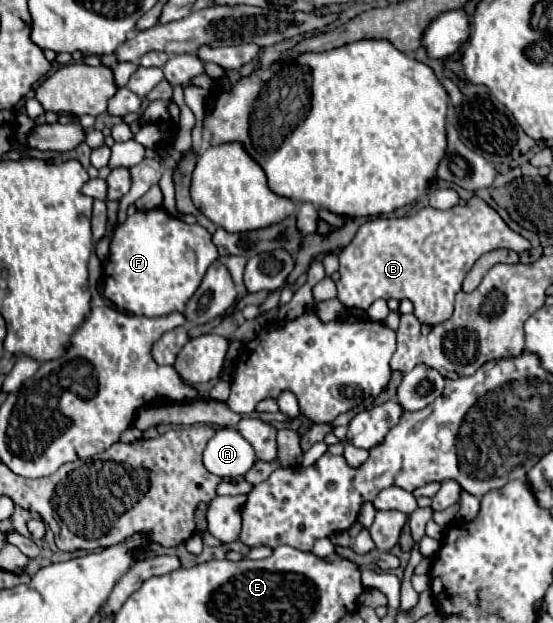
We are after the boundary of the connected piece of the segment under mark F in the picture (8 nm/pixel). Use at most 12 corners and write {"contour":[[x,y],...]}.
{"contour":[[163,209],[115,231],[103,295],[123,313],[183,311],[219,257]]}

